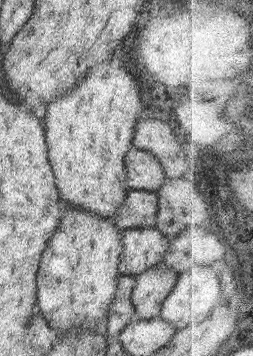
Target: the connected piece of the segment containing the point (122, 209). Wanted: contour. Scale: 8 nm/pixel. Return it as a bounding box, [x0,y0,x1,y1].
[115,189,157,229]

